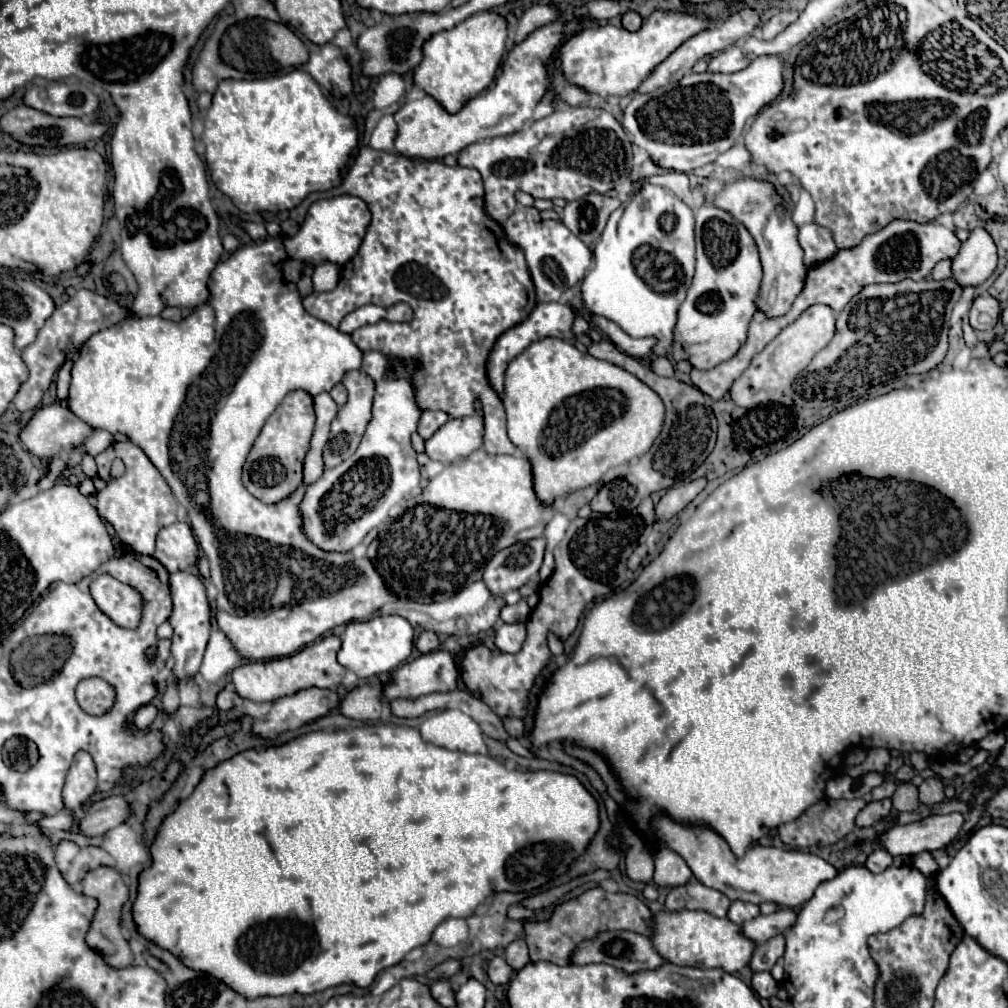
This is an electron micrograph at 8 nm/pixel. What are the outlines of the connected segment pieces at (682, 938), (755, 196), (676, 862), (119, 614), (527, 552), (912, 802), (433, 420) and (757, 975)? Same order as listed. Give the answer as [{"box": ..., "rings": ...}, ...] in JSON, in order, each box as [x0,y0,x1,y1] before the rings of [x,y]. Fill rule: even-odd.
[{"box":[650,910,754,972],"rings":[[[662,910],[654,914],[650,940],[666,962],[698,968],[722,968],[726,972],[742,970],[754,952],[754,942],[742,936],[738,924],[728,918],[714,918],[704,910]]]},{"box":[712,178,806,318],"rings":[[[740,178],[726,186],[716,198],[712,200],[718,208],[730,212],[734,218],[738,218],[754,236],[758,250],[760,250],[760,260],[764,268],[762,284],[760,284],[760,294],[756,300],[756,306],[760,312],[764,312],[768,318],[778,318],[784,316],[794,298],[802,292],[804,280],[806,280],[806,268],[802,262],[802,248],[798,244],[798,228],[790,220],[782,200],[774,192],[770,182],[764,180],[754,180],[754,178]]]},{"box":[654,846,692,886],"rings":[[[656,846],[654,854],[654,884],[656,886],[682,886],[688,884],[692,878],[692,870],[688,868],[686,860],[676,854],[674,850],[666,850],[666,846]]]},{"box":[92,574,142,628],"rings":[[[102,574],[92,584],[92,592],[100,610],[106,612],[118,626],[122,628],[138,626],[138,618],[142,612],[142,598],[138,598],[136,590],[130,590],[130,586]]]},{"box":[482,538,546,596],"rings":[[[534,538],[500,550],[484,568],[482,582],[494,596],[522,588],[540,570],[544,546],[546,538]]]},{"box":[892,782,920,812],"rings":[[[902,782],[898,784],[894,796],[892,796],[892,804],[898,812],[914,812],[920,804],[918,800],[918,788],[912,782]]]},{"box":[418,410,448,440],"rings":[[[426,410],[426,412],[422,412],[420,422],[418,422],[418,434],[420,434],[424,440],[428,440],[444,422],[448,422],[448,414],[446,414],[446,412]]]},{"box":[752,972,778,998],"rings":[[[754,972],[752,976],[752,988],[758,992],[760,998],[772,998],[776,996],[778,990],[778,982],[772,978],[770,972]]]}]

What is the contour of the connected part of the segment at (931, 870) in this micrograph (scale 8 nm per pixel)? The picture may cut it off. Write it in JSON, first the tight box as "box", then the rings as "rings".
{"box":[912,852,940,876],"rings":[[[930,852],[916,854],[916,856],[912,858],[912,862],[914,862],[914,866],[916,866],[918,870],[922,870],[922,874],[926,874],[926,876],[936,876],[936,874],[938,874],[938,870],[940,870],[938,862],[932,858],[932,854],[930,854]]]}

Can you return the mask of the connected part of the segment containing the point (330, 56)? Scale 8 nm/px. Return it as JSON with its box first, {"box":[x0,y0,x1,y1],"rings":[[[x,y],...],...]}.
{"box":[302,44,352,98],"rings":[[[322,44],[312,48],[308,46],[310,58],[302,66],[320,86],[330,90],[336,98],[348,96],[352,90],[352,80],[350,80],[350,68],[346,66],[344,58],[340,56],[340,50],[334,48],[332,44]]]}

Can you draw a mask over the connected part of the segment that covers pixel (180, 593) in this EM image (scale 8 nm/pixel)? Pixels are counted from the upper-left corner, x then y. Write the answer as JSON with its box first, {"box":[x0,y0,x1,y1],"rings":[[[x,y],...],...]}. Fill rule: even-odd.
{"box":[170,572,210,682],"rings":[[[176,572],[170,574],[170,588],[172,588],[172,602],[174,602],[174,612],[170,616],[170,624],[174,628],[172,636],[172,658],[174,658],[174,668],[172,676],[176,682],[192,680],[202,664],[202,654],[206,650],[206,638],[210,634],[210,604],[204,592],[204,586],[200,582],[200,576],[190,574],[190,572]]]}

